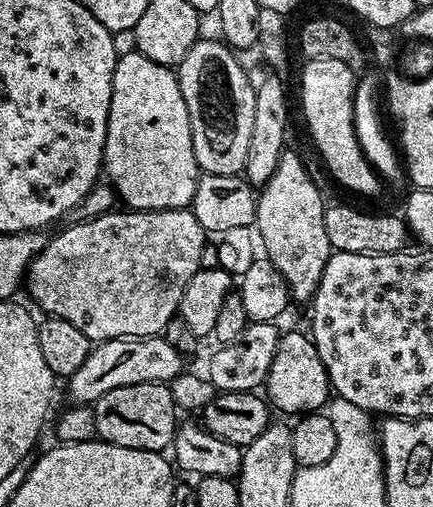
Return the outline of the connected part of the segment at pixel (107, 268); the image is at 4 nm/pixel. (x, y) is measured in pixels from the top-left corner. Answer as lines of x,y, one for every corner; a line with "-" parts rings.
188,208
138,212
113,210
101,216
81,219
81,224
64,228
49,239
32,259
26,273
26,292
48,316
57,316
70,326
78,326
93,342
121,340
123,336
155,336
178,312
180,299
194,274
200,271
199,252
206,233

